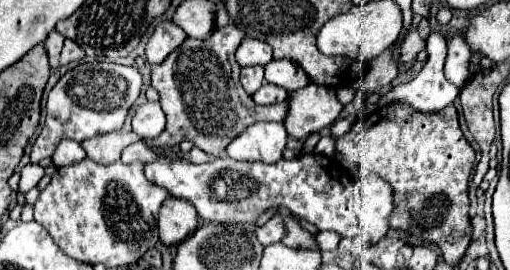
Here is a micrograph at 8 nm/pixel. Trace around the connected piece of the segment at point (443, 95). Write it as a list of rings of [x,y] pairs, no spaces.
[[[439,27],[431,29],[431,33],[429,33],[429,37],[427,37],[427,49],[425,49],[425,51],[429,53],[429,59],[427,59],[427,63],[423,65],[423,69],[419,71],[419,75],[417,75],[413,81],[403,83],[403,85],[397,85],[397,87],[393,87],[389,93],[385,93],[385,95],[379,99],[379,107],[387,105],[387,103],[393,103],[393,101],[403,101],[403,103],[413,105],[413,107],[415,107],[417,111],[421,111],[421,113],[429,113],[429,111],[439,111],[439,109],[443,109],[445,105],[449,105],[449,103],[455,101],[455,97],[459,95],[459,89],[457,89],[455,85],[451,85],[451,83],[445,79],[445,75],[443,75],[443,63],[445,63],[445,55],[447,55],[447,45],[445,45],[445,37],[443,37],[441,31],[439,31]]]

